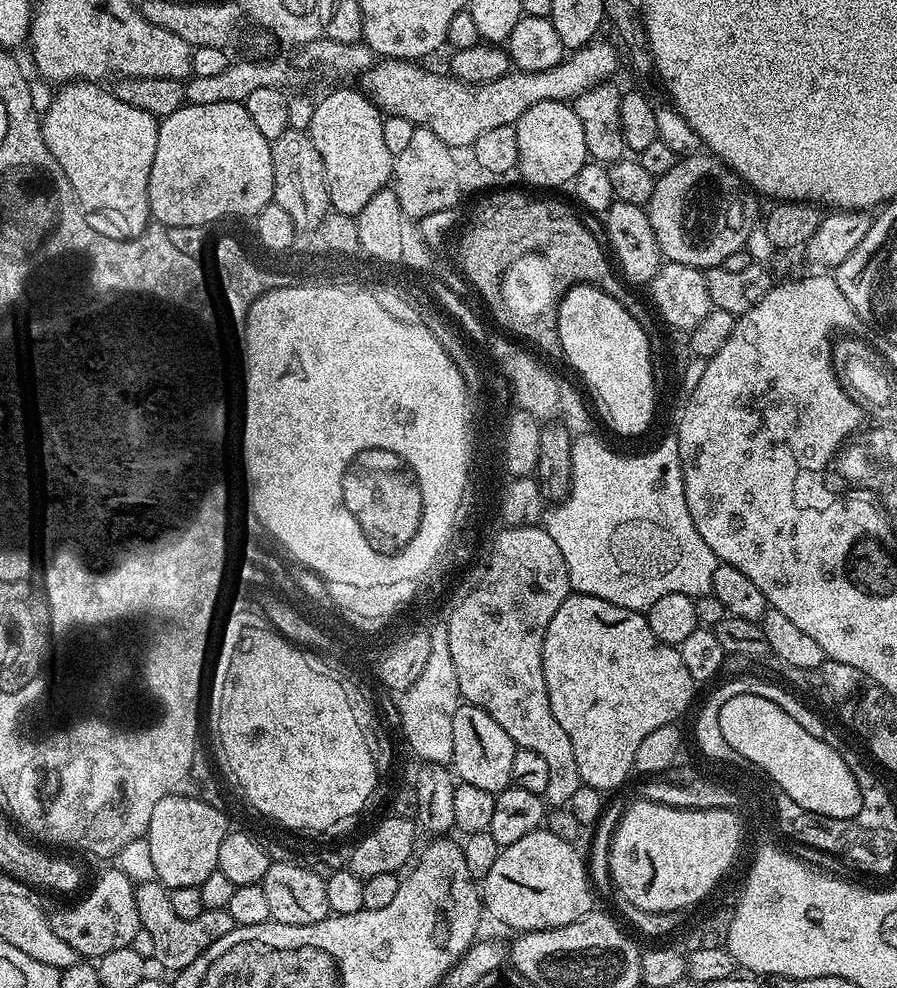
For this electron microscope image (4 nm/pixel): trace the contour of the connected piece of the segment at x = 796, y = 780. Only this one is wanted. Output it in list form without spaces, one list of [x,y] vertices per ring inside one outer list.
[[[744,696],[741,700],[735,700],[733,698],[730,709],[727,710],[727,714],[723,717],[722,734],[728,735],[728,740],[734,743],[735,748],[739,753],[745,755],[752,755],[752,760],[756,761],[756,764],[762,766],[762,770],[766,770],[770,773],[779,785],[786,789],[786,794],[797,796],[800,799],[800,804],[808,804],[815,806],[816,812],[819,816],[828,816],[831,812],[848,812],[851,816],[856,816],[860,810],[860,794],[858,788],[848,788],[848,776],[850,772],[840,772],[840,764],[832,764],[832,756],[824,756],[826,754],[827,743],[819,740],[818,738],[810,737],[806,732],[801,733],[794,728],[791,722],[786,722],[785,716],[776,716],[776,708],[760,708],[760,696]]]

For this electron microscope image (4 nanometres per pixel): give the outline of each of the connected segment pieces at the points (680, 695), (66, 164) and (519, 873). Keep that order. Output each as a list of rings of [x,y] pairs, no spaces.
[[[568,595],[562,602],[562,606],[558,606],[558,614],[550,618],[550,626],[546,630],[544,639],[544,677],[550,698],[550,710],[554,710],[554,718],[558,718],[558,726],[566,730],[566,738],[570,738],[570,746],[574,746],[574,762],[578,762],[581,781],[598,789],[601,794],[608,794],[611,788],[618,787],[628,775],[633,775],[634,754],[638,751],[642,738],[646,738],[650,730],[658,730],[658,726],[677,723],[681,719],[679,716],[692,704],[694,681],[690,678],[690,670],[686,670],[682,662],[679,647],[663,644],[654,634],[654,630],[650,630],[650,622],[644,612],[635,612],[593,596]]]
[[[79,78],[65,83],[48,109],[43,109],[44,141],[70,178],[76,201],[85,213],[100,216],[99,223],[108,224],[104,225],[107,231],[117,238],[141,236],[150,224],[148,187],[160,125],[157,117],[126,106],[111,90],[100,86]]]
[[[537,830],[518,838],[510,846],[500,849],[494,866],[485,874],[482,881],[482,904],[496,920],[501,920],[508,928],[517,928],[520,934],[541,932],[547,928],[561,928],[570,922],[582,919],[593,911],[594,889],[590,883],[590,873],[583,855],[576,853],[575,843],[563,840],[547,830]]]

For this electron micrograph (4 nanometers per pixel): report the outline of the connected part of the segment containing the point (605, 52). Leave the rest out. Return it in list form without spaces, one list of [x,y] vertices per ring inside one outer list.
[[[600,38],[565,55],[560,64],[550,70],[509,70],[502,78],[485,84],[467,84],[451,74],[439,76],[424,66],[411,60],[380,58],[363,71],[359,87],[381,113],[406,118],[406,122],[438,134],[438,138],[453,150],[468,150],[486,130],[515,124],[530,106],[538,106],[538,102],[571,102],[593,84],[611,81],[616,72],[616,52]]]

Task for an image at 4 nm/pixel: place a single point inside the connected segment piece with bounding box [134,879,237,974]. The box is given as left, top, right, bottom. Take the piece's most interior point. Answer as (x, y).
(177, 941)

